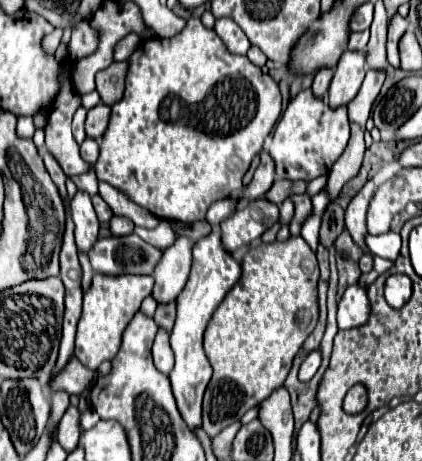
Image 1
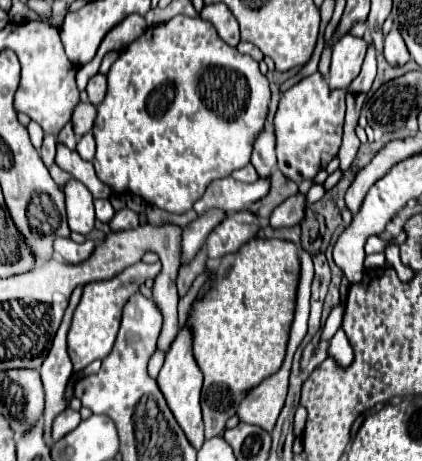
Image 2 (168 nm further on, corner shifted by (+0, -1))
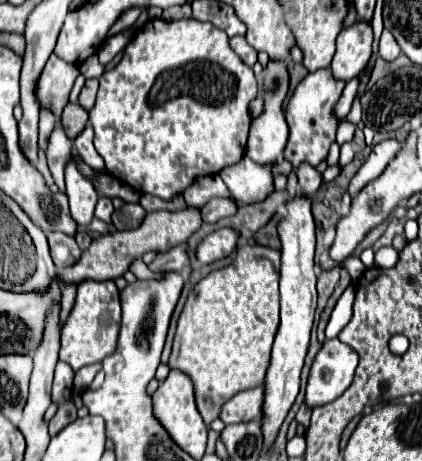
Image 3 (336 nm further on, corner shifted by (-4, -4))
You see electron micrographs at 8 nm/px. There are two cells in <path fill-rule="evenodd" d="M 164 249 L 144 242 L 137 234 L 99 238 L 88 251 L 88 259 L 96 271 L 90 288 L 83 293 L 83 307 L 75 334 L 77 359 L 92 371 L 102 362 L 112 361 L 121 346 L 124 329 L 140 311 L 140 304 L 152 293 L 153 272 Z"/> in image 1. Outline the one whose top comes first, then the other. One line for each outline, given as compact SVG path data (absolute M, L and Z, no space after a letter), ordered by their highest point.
M137 234L99 238L88 251L88 259L97 273L109 276L153 275L164 249L144 242Z
M95 273L90 288L83 293L83 307L75 334L77 359L92 371L102 362L112 361L121 346L124 329L140 311L140 304L152 293L153 275L109 276Z

